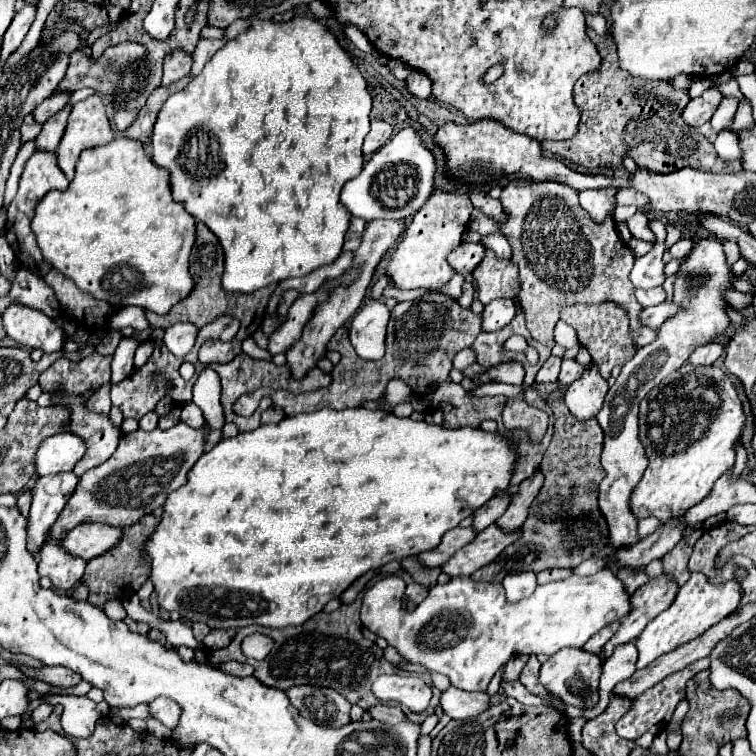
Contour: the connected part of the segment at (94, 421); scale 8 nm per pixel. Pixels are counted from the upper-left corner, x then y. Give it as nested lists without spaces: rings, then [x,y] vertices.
[[[54,389],[54,391],[50,391],[50,395],[52,395],[52,405],[54,407],[68,407],[70,409],[70,433],[82,437],[84,443],[86,443],[86,453],[84,453],[84,457],[74,467],[76,477],[80,477],[84,471],[104,463],[106,459],[110,459],[110,455],[116,451],[120,435],[122,435],[122,431],[110,421],[110,415],[98,415],[96,411],[90,411],[86,407],[86,401],[80,395],[66,393],[62,389]]]

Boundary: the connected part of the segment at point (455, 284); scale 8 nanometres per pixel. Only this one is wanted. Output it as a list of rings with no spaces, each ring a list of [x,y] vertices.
[[[454,275],[454,277],[450,279],[450,283],[446,283],[446,287],[442,285],[442,289],[436,289],[436,291],[446,293],[446,295],[458,299],[458,295],[462,295],[462,283],[464,283],[464,277],[462,277],[462,275]]]

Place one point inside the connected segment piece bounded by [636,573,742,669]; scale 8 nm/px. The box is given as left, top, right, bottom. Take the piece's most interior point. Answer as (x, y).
(699, 604)

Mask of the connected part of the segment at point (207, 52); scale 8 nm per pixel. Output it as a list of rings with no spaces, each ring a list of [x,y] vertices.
[[[200,39],[198,45],[196,45],[196,49],[194,49],[194,53],[192,53],[194,63],[192,63],[190,75],[196,77],[196,75],[202,71],[202,67],[212,59],[212,55],[214,55],[224,43],[226,43],[226,39]]]

